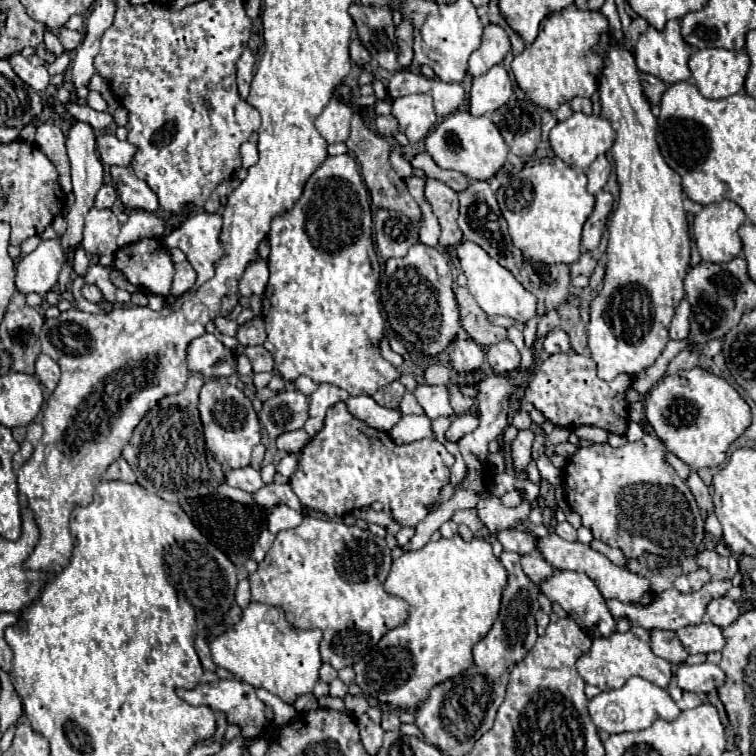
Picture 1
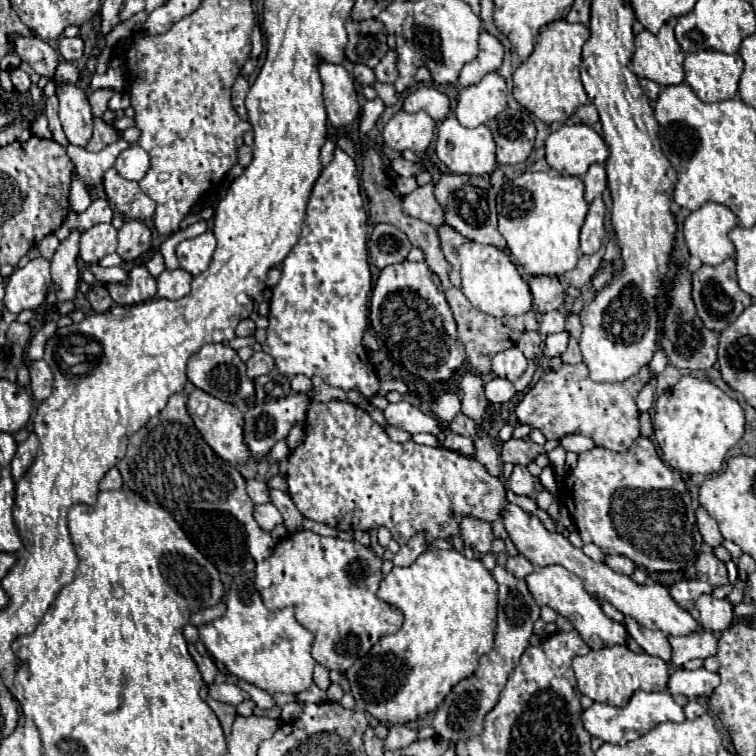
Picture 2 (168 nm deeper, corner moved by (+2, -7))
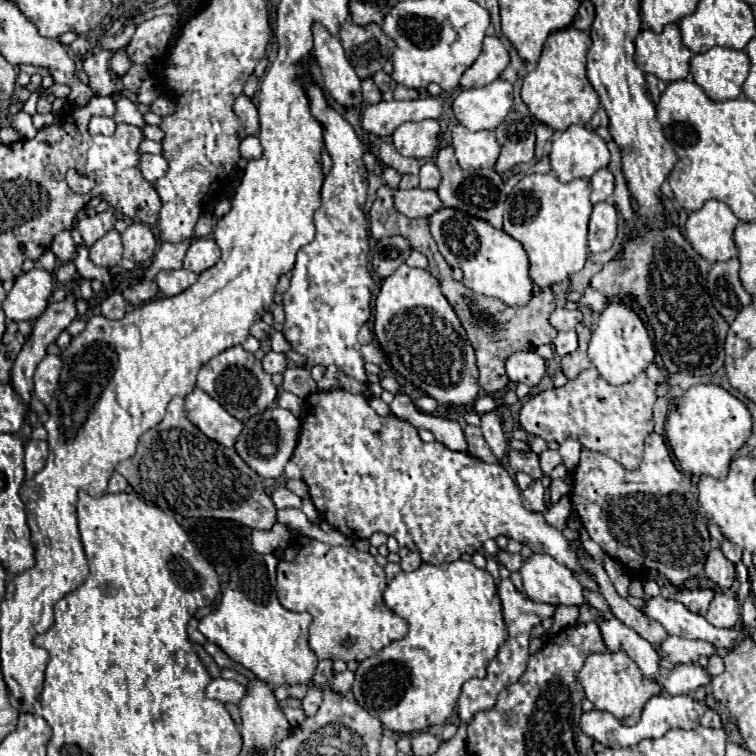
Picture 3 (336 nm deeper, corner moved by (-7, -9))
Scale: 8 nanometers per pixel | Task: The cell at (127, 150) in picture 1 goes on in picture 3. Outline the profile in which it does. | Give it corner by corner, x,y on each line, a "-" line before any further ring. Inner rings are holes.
143,154
139,160
139,170
141,170
143,178
153,184
155,180
159,180
167,172
167,162
159,154
157,156
155,154

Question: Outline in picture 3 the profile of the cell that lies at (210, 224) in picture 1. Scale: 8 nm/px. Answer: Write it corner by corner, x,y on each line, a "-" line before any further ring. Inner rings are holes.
199,238
199,240
193,240
187,254
185,254
185,260
183,260
183,268
195,272
195,274
201,274
205,270
209,270
211,266
217,264
217,260
221,258
221,250
217,246
217,242
213,238

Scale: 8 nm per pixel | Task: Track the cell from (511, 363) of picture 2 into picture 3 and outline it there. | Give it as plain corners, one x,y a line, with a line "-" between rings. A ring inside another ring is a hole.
515,352
505,362
507,376
511,382
523,382
527,386
537,386
545,374
545,360
537,352

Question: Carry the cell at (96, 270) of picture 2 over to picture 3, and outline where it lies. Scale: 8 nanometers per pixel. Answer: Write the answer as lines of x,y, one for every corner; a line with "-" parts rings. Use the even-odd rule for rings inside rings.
63,230
55,236
55,240
51,244
51,252
57,256
57,260
61,264
73,262
77,258
77,248
75,248
75,242
73,242
69,230

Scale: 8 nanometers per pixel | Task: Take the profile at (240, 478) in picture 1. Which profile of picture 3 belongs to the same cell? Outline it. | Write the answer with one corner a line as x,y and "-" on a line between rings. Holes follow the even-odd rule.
279,486
273,490
271,500
277,508
299,508
301,506
301,498
295,496
291,490
287,490
285,486

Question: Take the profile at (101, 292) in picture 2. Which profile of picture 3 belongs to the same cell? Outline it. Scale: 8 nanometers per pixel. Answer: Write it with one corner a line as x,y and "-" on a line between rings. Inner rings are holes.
119,292
107,296
103,302
101,302
101,314
105,318
121,318
127,310
127,302
123,300
123,296

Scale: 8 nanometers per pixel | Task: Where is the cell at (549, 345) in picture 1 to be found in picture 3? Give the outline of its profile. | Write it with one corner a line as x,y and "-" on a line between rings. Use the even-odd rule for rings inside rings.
573,330
571,332
559,332
555,342
553,342
553,348
561,358
575,352
577,350
577,334

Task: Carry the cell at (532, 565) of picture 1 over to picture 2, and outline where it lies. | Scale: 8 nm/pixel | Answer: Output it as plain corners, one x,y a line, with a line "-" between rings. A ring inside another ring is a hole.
518,554
514,558
508,558
508,562
506,562
504,568
508,572
512,572
516,578
526,578
530,572
534,572
534,566
522,554

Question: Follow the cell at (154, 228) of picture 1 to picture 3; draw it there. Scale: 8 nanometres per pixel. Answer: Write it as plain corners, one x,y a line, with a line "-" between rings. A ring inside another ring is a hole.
133,222
125,232
123,232
123,246
125,246
125,252
123,256
133,260
133,262
145,262
149,260
153,254
155,254
155,246
157,246
157,240
151,232
149,226
141,224
141,222

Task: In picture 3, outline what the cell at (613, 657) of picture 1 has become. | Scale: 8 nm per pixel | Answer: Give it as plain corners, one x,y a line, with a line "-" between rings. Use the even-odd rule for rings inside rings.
623,650
587,656
587,660
579,672
579,682
585,690
585,696
595,704
597,710
611,712
623,724
635,724
641,716
645,702
649,698
661,694
661,690
663,690
661,684
655,680
649,680

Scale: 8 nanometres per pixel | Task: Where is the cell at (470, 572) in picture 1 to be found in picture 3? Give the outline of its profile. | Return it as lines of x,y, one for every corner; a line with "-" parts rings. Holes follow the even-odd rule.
455,560
439,566
423,562
413,572
397,574
387,584
383,600
409,622
409,632
359,664
353,684
355,700
399,734
445,724
455,710
461,686
471,678
485,678
487,664
507,640
495,580
473,562

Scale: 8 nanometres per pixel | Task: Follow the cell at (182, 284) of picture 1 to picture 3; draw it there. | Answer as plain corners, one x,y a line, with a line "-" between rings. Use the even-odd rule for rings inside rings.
185,268
179,270
163,270
155,276
155,282
159,286
159,290
163,292
163,296
177,296
181,292
185,292
189,286
193,286
197,282
197,274
189,272

